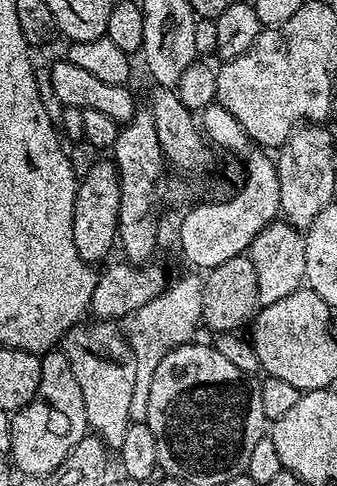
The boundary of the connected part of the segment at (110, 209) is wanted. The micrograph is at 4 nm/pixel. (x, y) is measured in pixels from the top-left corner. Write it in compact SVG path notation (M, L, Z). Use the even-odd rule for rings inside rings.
M100 157L97 163L88 167L88 172L83 172L82 178L76 185L74 197L74 247L77 256L85 264L95 264L95 259L107 260L108 254L118 243L120 230L120 206L122 205L122 189L120 188L120 174L115 162L111 158Z

